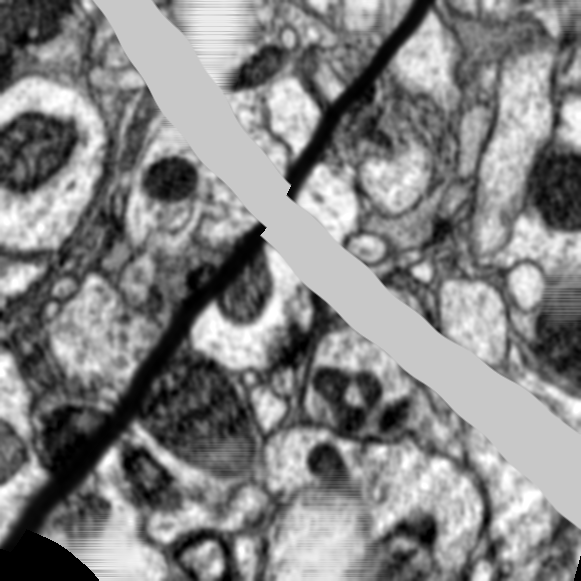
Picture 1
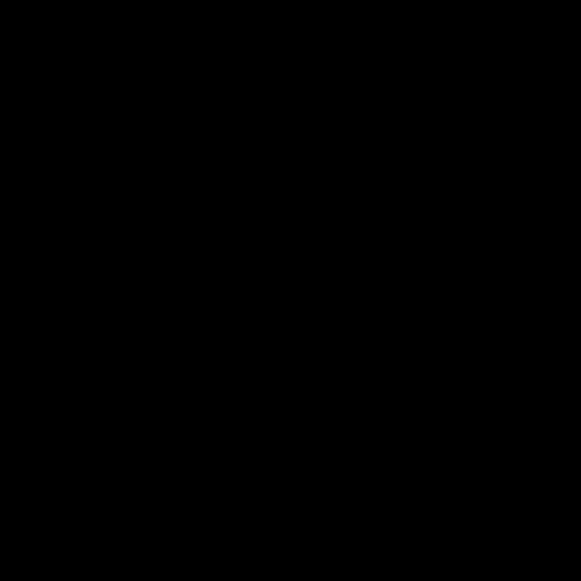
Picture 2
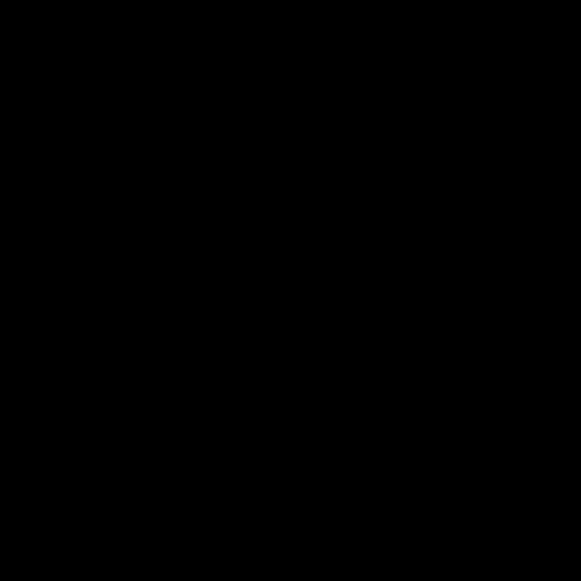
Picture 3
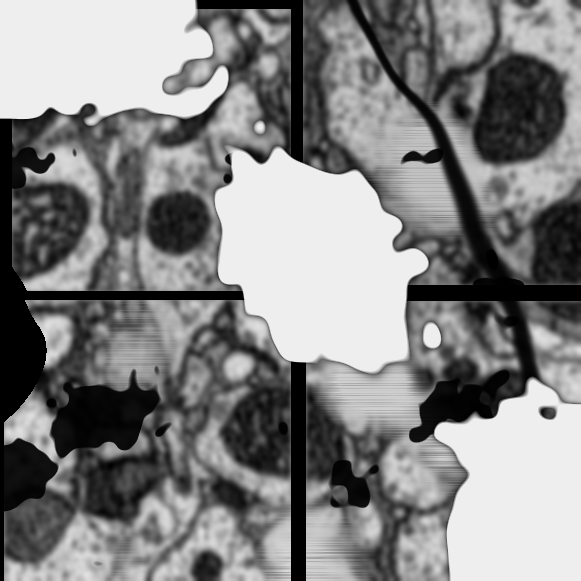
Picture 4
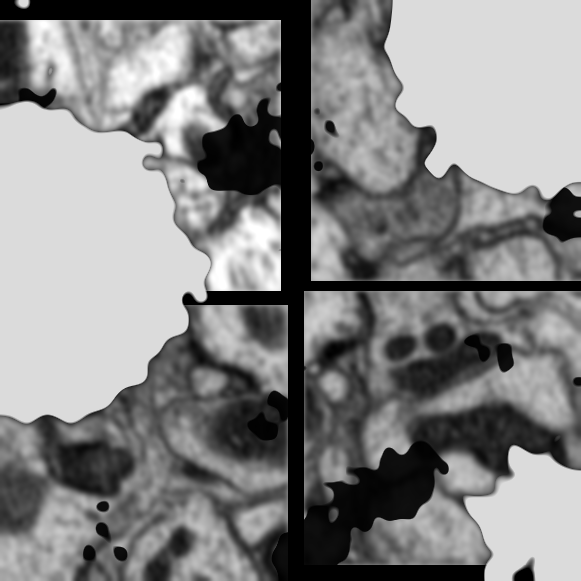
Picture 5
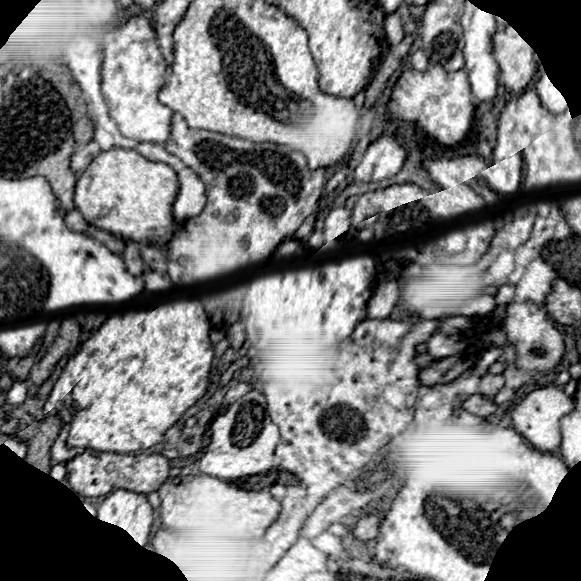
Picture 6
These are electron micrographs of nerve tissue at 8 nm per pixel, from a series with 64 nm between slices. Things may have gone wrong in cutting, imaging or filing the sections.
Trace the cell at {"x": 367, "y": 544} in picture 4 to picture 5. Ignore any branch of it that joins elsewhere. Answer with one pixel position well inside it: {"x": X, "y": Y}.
{"x": 334, "y": 472}

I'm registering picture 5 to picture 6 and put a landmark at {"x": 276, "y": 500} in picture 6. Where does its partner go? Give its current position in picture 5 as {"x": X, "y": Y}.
{"x": 121, "y": 106}

